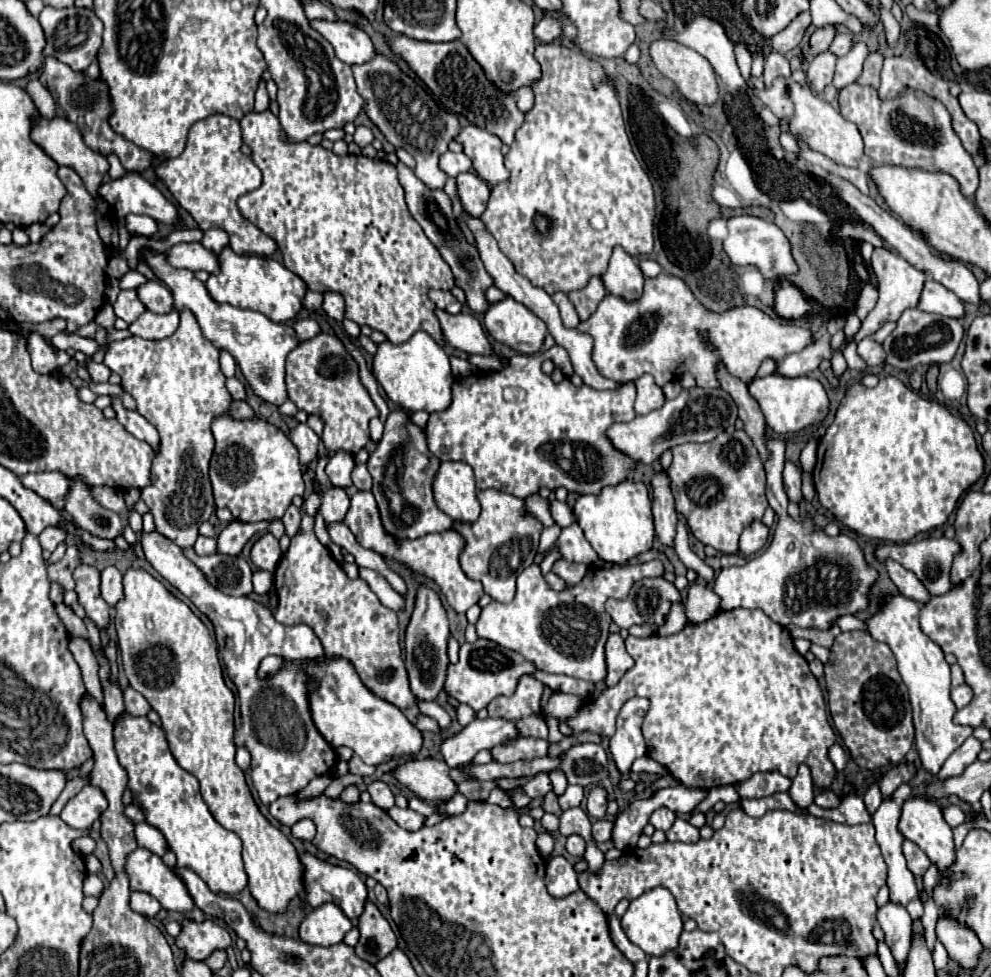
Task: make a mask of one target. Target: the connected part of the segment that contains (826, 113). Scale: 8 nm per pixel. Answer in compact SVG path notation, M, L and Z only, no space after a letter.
M791 85L789 97L795 103L795 115L791 117L791 131L797 131L815 151L823 153L831 161L845 167L857 167L859 159L863 159L863 139L857 127L851 121L845 121L841 113L837 113L825 99L815 97L807 85L805 87Z

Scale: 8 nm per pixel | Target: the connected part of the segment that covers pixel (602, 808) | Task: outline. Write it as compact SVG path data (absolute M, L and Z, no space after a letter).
M593 789L587 797L587 811L595 819L603 819L607 811L607 793L603 789Z

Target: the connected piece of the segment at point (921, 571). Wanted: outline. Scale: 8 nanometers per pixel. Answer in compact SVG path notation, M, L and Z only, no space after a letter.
M923 539L923 541L915 541L915 543L885 543L879 545L875 549L875 559L885 563L887 559L893 559L897 563L901 563L905 569L913 571L917 575L917 579L929 589L931 595L943 595L947 591L953 589L951 581L949 581L949 569L951 569L951 561L953 555L959 551L959 545L953 539Z

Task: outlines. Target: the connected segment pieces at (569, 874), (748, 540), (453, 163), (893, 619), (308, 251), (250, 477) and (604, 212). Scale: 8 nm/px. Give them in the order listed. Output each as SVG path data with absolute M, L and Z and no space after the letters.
M551 857L547 861L547 873L545 873L545 885L549 893L557 899L567 897L579 889L577 885L577 873L573 871L571 863L565 857Z
M755 521L755 523L747 525L745 531L743 531L743 535L741 535L741 541L739 541L741 553L745 553L745 555L757 553L759 549L765 547L767 537L769 537L769 529L761 521Z
M447 151L441 155L439 159L439 167L449 175L449 177L457 177L463 171L471 169L471 159L465 153L453 153Z
M897 593L881 601L879 611L871 615L865 623L875 641L883 641L891 647L897 659L899 673L909 689L909 699L913 707L913 725L915 725L915 743L921 755L921 765L929 773L937 773L943 761L973 733L971 727L961 727L953 723L955 703L949 697L951 675L949 663L943 657L939 645L935 645L919 627L919 603Z
M269 109L245 115L241 127L243 141L251 147L251 159L263 171L263 183L259 189L245 193L237 201L237 207L245 219L277 241L285 267L295 271L311 291L341 293L347 303L345 317L357 325L369 325L371 329L381 331L387 341L403 343L413 331L423 329L435 343L445 347L443 329L435 315L435 303L431 303L427 293L429 289L451 289L455 279L437 247L427 239L419 223L411 219L395 165L365 155L339 157L321 145L309 145L305 141L291 143L287 135L283 135L279 119Z
M231 417L215 419L211 431L217 441L209 467L215 507L227 507L239 521L257 523L281 517L295 495L305 495L297 447L283 431L261 419L239 423Z
M541 43L535 47L535 59L541 65L541 77L533 83L533 93L535 93L535 103L531 107L531 111L525 113L525 123L523 127L517 131L515 141L511 143L509 153L505 155L505 167L509 169L511 177L507 179L507 183L499 183L491 189L491 199L489 205L485 209L485 213L481 215L485 227L489 229L489 233L495 237L499 249L503 251L503 255L507 255L507 259L513 263L515 271L519 275L523 275L525 279L531 281L531 285L545 289L549 295L553 295L555 291L573 291L573 289L581 289L587 285L589 277L599 277L605 269L607 269L607 261L611 255L611 249L615 245L621 245L629 255L649 255L653 251L653 217L655 217L655 201L653 201L653 187L651 181L647 177L647 173L643 171L643 167L639 165L639 161L633 155L631 139L626 130L625 121L622 111L619 109L619 101L615 93L615 89L611 83L607 83L607 73L601 67L601 63L597 59L591 59L587 55L583 55L581 51L575 51L575 47L565 47L561 43Z

